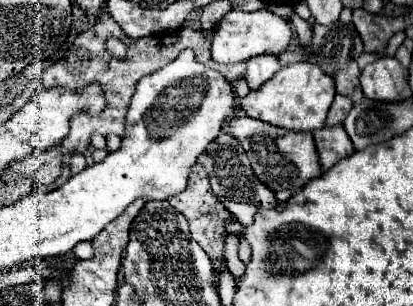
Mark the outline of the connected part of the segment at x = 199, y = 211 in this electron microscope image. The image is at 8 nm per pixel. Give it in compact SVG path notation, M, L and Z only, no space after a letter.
M194 164L194 170L190 172L188 184L184 192L172 196L168 200L174 208L178 208L178 212L182 212L190 224L190 234L192 238L204 248L204 252L210 256L210 260L214 262L214 274L216 274L216 280L212 282L214 288L218 288L218 274L226 262L224 258L224 240L228 236L226 232L226 222L230 220L230 212L226 210L226 206L222 202L218 202L218 198L214 196L214 192L210 190L210 183L204 166L200 164Z

